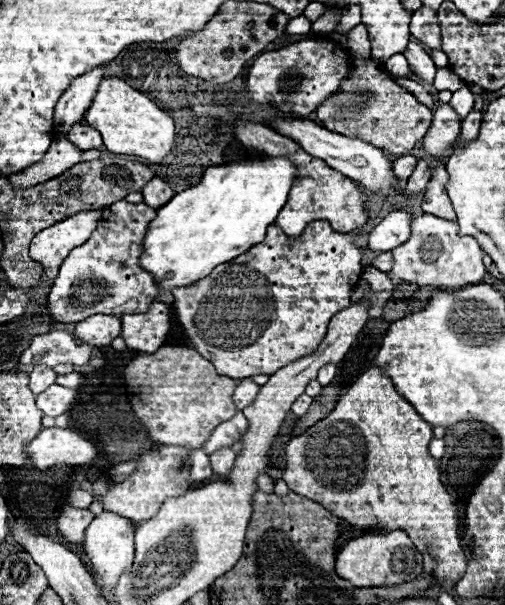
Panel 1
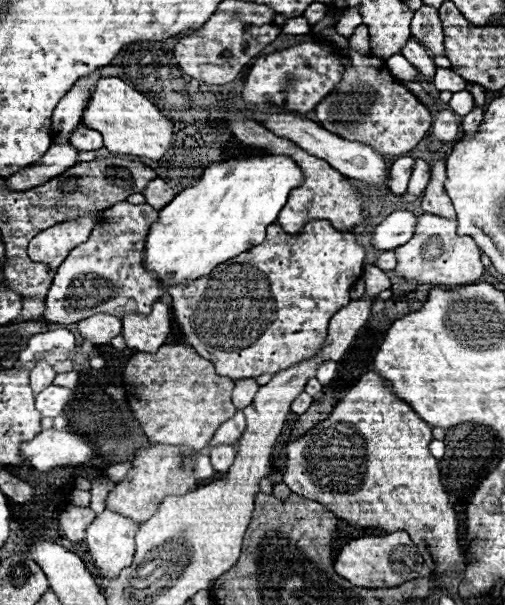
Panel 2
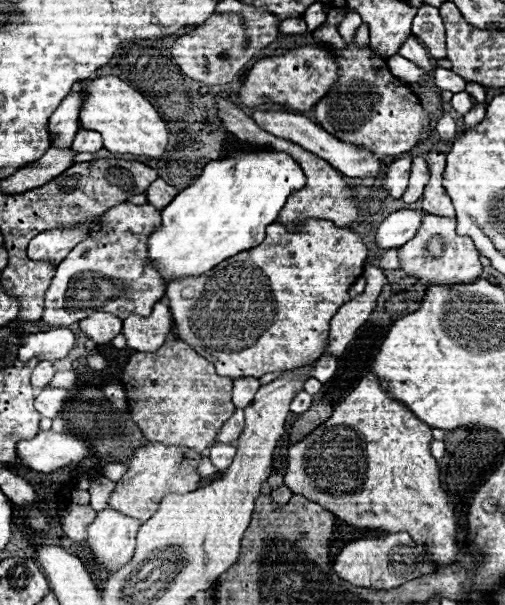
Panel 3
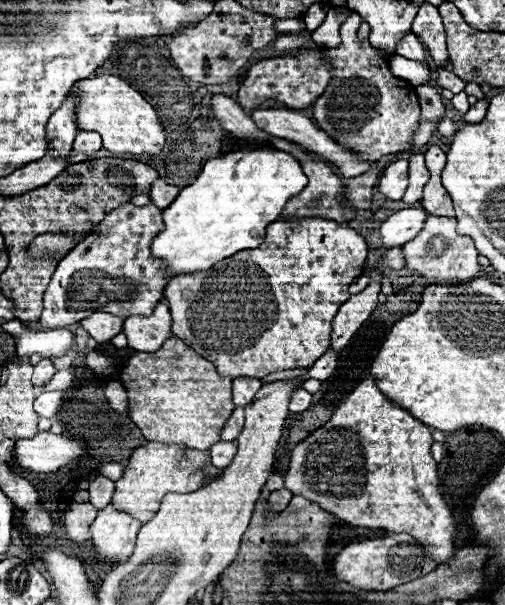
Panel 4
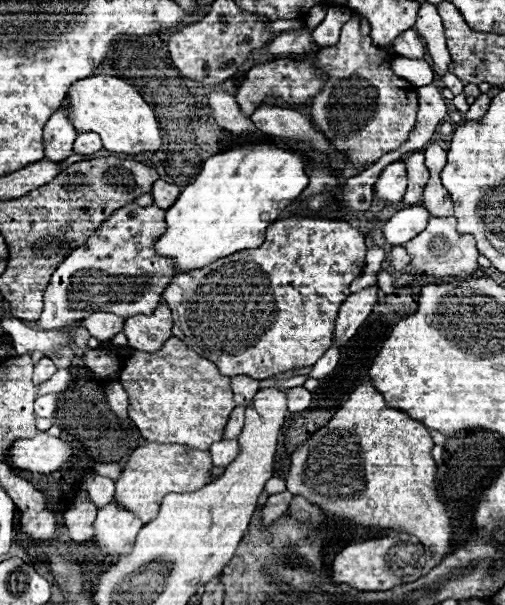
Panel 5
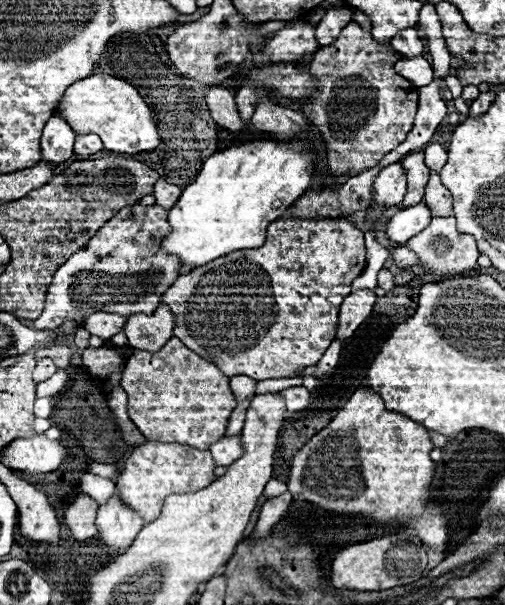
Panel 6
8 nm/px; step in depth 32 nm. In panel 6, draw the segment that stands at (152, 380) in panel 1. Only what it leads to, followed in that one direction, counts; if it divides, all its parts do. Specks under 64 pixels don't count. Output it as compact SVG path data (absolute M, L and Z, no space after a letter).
M172 338L158 352L134 350L134 354L128 358L126 368L124 368L122 388L128 394L128 416L148 440L166 442L166 444L180 442L180 444L188 444L200 450L208 450L212 442L220 440L226 434L228 418L238 404L228 386L228 376L220 374L220 370L212 366L212 362L188 350L178 338Z

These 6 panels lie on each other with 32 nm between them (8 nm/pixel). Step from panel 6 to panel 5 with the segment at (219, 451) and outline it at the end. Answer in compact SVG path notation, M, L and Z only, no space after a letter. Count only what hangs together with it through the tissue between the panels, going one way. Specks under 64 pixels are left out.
M230 438L230 440L222 440L222 442L214 442L210 446L210 454L214 460L214 466L222 466L226 468L230 462L236 460L236 456L240 454L240 444L238 438Z

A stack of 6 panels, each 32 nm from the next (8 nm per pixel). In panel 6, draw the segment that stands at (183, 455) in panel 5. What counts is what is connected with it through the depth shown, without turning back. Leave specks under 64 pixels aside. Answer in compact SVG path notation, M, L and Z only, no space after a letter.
M146 442L126 458L124 470L118 476L118 492L120 498L132 506L144 522L152 522L160 516L164 506L164 498L168 494L184 494L196 492L214 482L214 460L208 450L196 450L186 444L162 444L162 442Z

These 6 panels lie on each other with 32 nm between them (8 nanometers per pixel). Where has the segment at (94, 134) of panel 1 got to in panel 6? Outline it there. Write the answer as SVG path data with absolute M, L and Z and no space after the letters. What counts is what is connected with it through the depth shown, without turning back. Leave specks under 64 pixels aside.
M94 134L88 136L76 136L76 144L74 144L74 152L76 154L96 154L102 150L102 140Z

